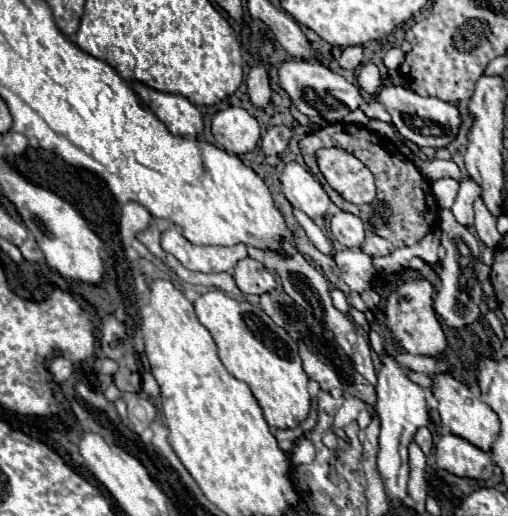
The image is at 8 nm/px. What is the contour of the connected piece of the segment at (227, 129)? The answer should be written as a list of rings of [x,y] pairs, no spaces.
[[[225,108],[211,120],[211,132],[217,144],[229,154],[251,152],[259,142],[259,124],[245,108]]]

